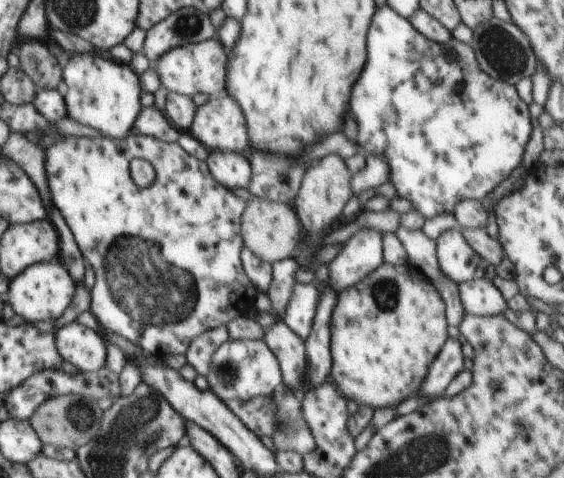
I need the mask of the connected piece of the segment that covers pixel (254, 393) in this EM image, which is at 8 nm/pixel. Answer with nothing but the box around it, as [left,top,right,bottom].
[208,337,283,400]

